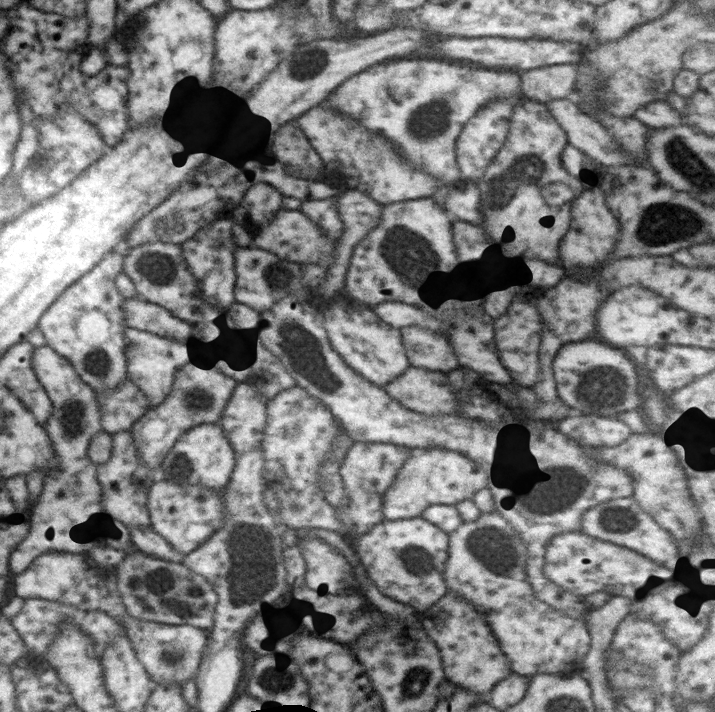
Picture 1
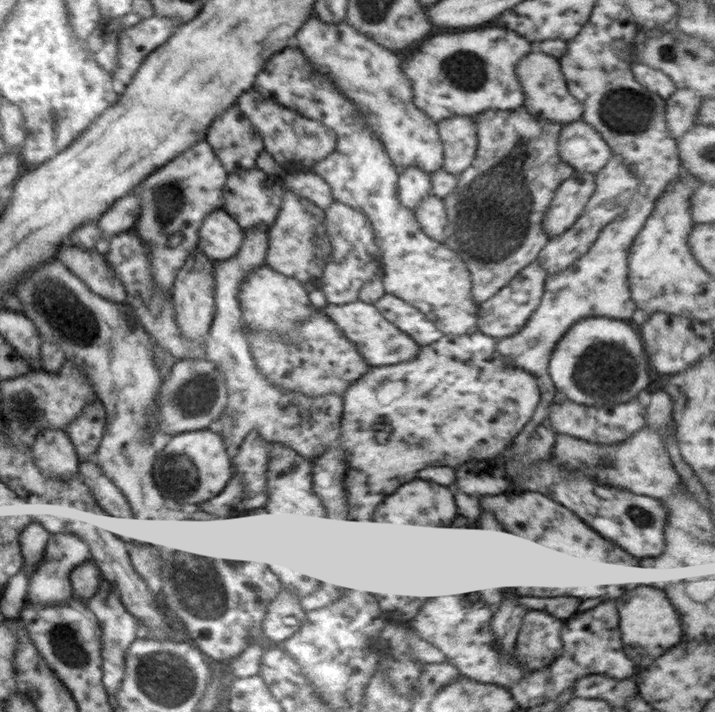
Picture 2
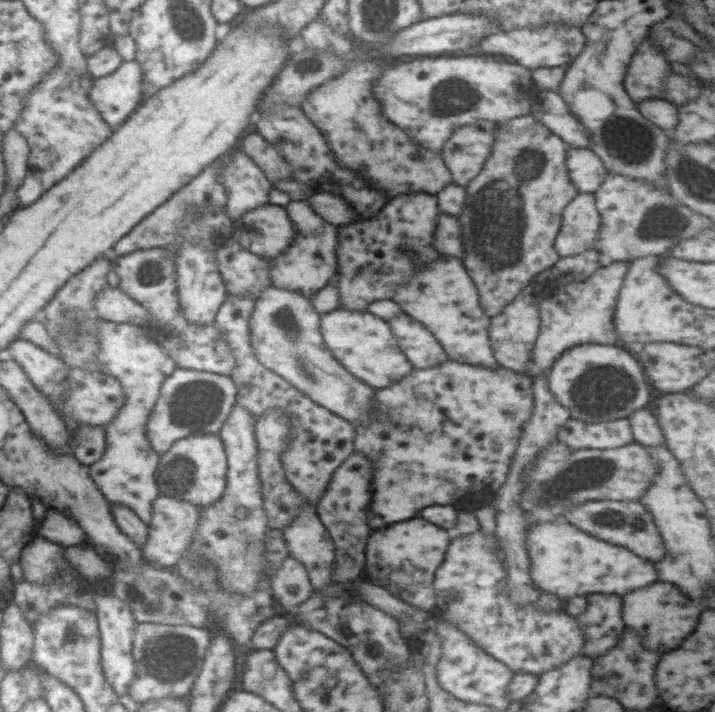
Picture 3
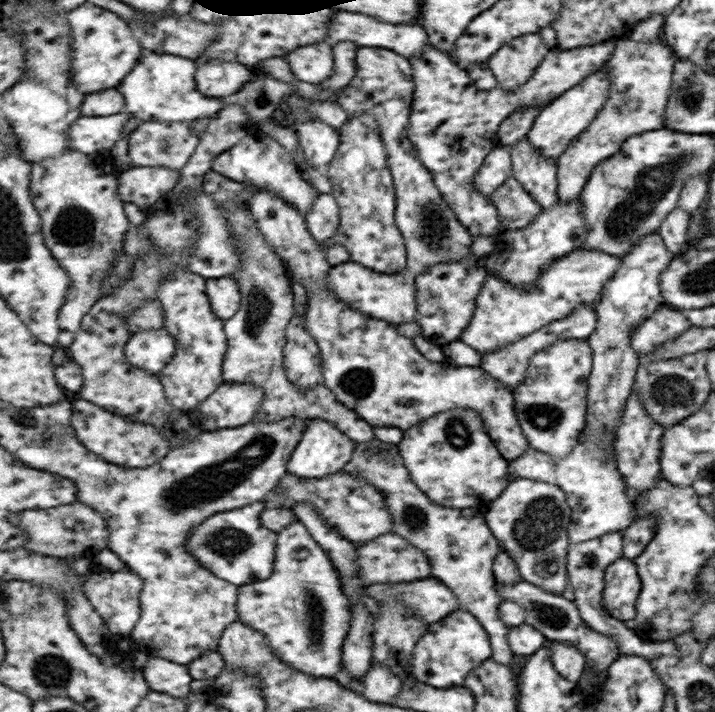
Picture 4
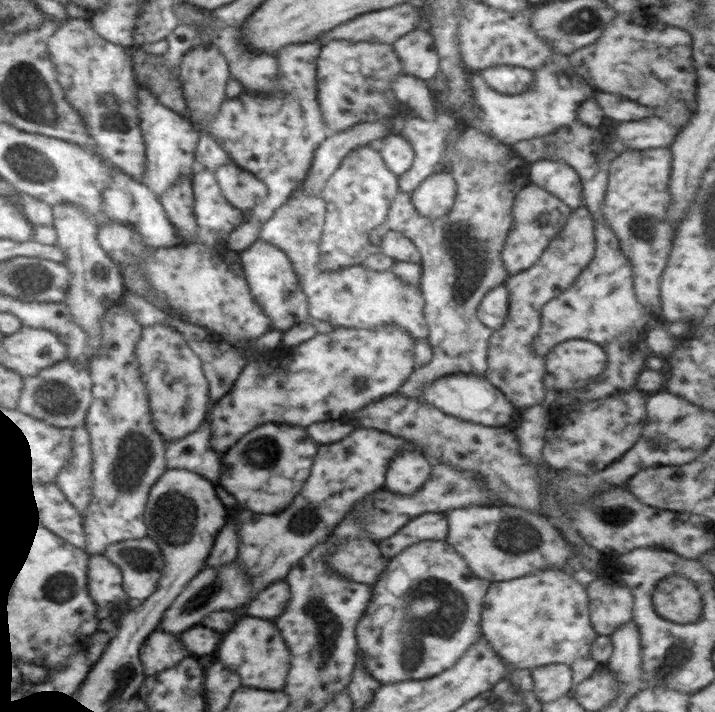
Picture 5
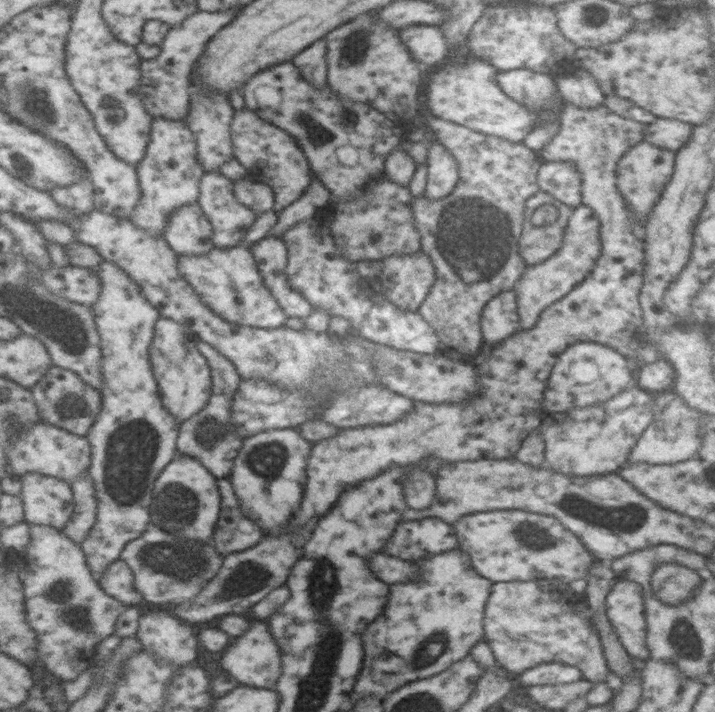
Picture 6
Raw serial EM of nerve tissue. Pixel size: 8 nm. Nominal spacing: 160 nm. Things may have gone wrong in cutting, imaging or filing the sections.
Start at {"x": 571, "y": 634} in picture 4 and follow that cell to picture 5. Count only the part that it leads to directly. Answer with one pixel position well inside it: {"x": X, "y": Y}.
{"x": 225, "y": 588}

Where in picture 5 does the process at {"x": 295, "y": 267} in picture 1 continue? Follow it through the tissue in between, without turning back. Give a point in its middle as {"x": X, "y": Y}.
{"x": 178, "y": 201}

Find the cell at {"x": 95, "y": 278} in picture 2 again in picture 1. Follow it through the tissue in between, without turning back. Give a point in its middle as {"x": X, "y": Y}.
{"x": 139, "y": 314}

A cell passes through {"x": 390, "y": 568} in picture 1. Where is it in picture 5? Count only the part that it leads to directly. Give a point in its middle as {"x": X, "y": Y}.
{"x": 434, "y": 527}

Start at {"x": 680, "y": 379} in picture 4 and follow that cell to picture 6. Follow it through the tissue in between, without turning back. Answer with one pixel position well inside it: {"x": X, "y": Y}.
{"x": 63, "y": 400}

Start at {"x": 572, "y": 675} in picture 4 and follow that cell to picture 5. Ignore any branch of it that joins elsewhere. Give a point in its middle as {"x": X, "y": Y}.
{"x": 161, "y": 650}

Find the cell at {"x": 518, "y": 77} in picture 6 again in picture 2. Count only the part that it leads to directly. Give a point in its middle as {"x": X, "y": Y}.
{"x": 546, "y": 91}

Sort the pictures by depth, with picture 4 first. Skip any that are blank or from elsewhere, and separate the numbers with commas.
4, 5, 6, 2, 3, 1

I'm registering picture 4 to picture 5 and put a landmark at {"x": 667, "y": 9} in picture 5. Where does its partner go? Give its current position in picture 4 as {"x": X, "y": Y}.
{"x": 47, "y": 9}

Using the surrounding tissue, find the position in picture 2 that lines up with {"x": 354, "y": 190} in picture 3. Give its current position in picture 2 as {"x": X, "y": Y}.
{"x": 355, "y": 173}

